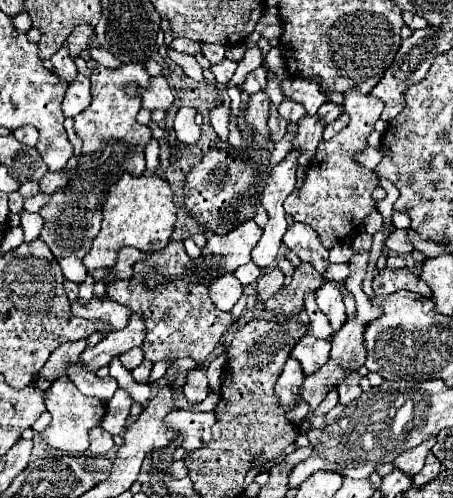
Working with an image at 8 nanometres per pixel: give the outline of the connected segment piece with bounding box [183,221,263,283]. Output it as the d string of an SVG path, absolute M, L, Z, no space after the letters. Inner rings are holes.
M245 221L225 235L209 235L201 255L193 259L191 269L183 277L191 283L213 283L219 275L233 273L237 267L251 261L251 249L261 239L261 233L255 221Z

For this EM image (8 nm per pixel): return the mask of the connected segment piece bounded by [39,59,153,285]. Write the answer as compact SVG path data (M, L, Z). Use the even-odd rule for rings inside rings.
M95 59L87 61L87 67L93 67L93 75L89 77L91 81L91 105L75 117L75 133L83 139L83 155L79 157L79 167L71 171L71 179L69 185L55 191L51 195L51 201L39 211L45 225L41 229L41 239L47 243L47 247L51 249L51 253L55 255L55 259L59 261L63 275L67 281L73 283L83 283L83 279L87 277L87 269L83 267L83 257L85 253L89 253L91 249L91 241L93 237L99 233L101 227L101 205L103 205L103 197L109 189L111 183L117 181L117 177L121 177L123 173L131 173L131 175L143 175L145 171L145 145L151 141L151 129L147 125L137 123L137 113L141 109L141 97L139 93L143 93L149 83L151 83L151 75L147 73L147 69L143 67L143 63L123 63L115 69L107 69L101 63L97 63ZM129 83L137 85L137 93L135 95L127 95L125 89L129 87Z

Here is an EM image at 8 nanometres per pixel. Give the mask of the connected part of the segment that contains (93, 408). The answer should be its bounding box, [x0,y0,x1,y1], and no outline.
[41,377,105,455]

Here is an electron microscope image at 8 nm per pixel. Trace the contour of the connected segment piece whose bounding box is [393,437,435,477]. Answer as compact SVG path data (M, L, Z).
M431 437L429 441L423 441L419 447L407 449L405 453L401 453L401 457L397 457L393 461L393 467L399 469L399 471L403 471L409 477L417 475L419 469L425 465L425 457L427 457L427 453L431 451L433 445L435 445L435 437Z

